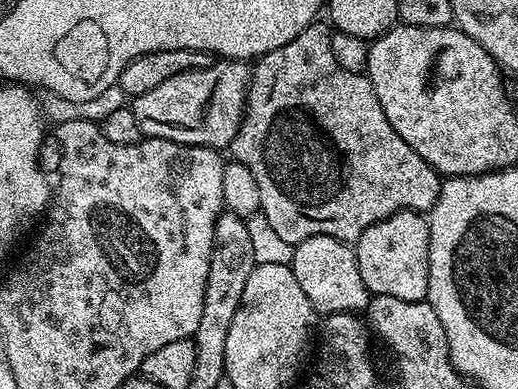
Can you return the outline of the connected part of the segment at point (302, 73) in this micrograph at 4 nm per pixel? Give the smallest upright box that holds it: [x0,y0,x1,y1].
[228,20,443,244]

